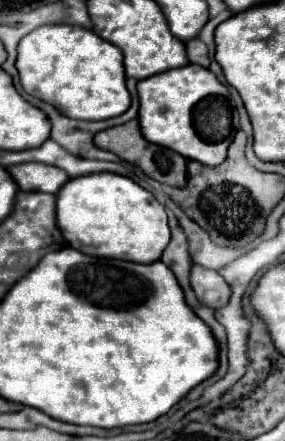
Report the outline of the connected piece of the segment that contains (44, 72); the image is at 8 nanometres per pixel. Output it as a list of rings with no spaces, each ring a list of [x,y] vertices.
[[[42,25],[34,29],[18,45],[16,67],[26,93],[48,101],[70,119],[104,121],[122,115],[130,107],[122,51],[90,29],[76,25]]]

